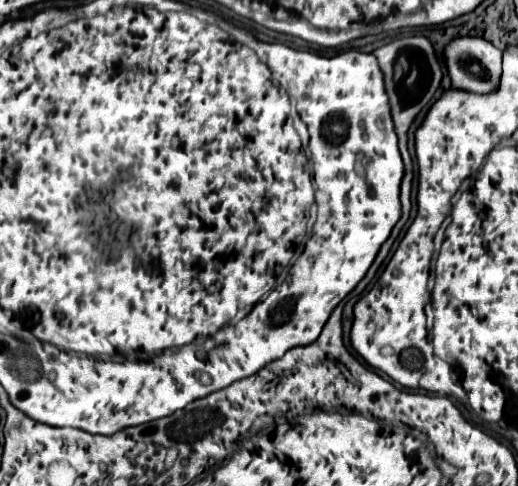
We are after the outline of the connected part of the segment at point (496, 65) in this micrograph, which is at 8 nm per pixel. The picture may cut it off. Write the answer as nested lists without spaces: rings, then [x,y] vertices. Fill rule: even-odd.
[[[460,36],[450,40],[444,46],[442,54],[444,54],[448,76],[454,88],[478,92],[478,94],[496,90],[496,82],[500,82],[500,70],[502,70],[502,52],[496,46],[492,46],[488,40],[474,38],[474,36]]]

